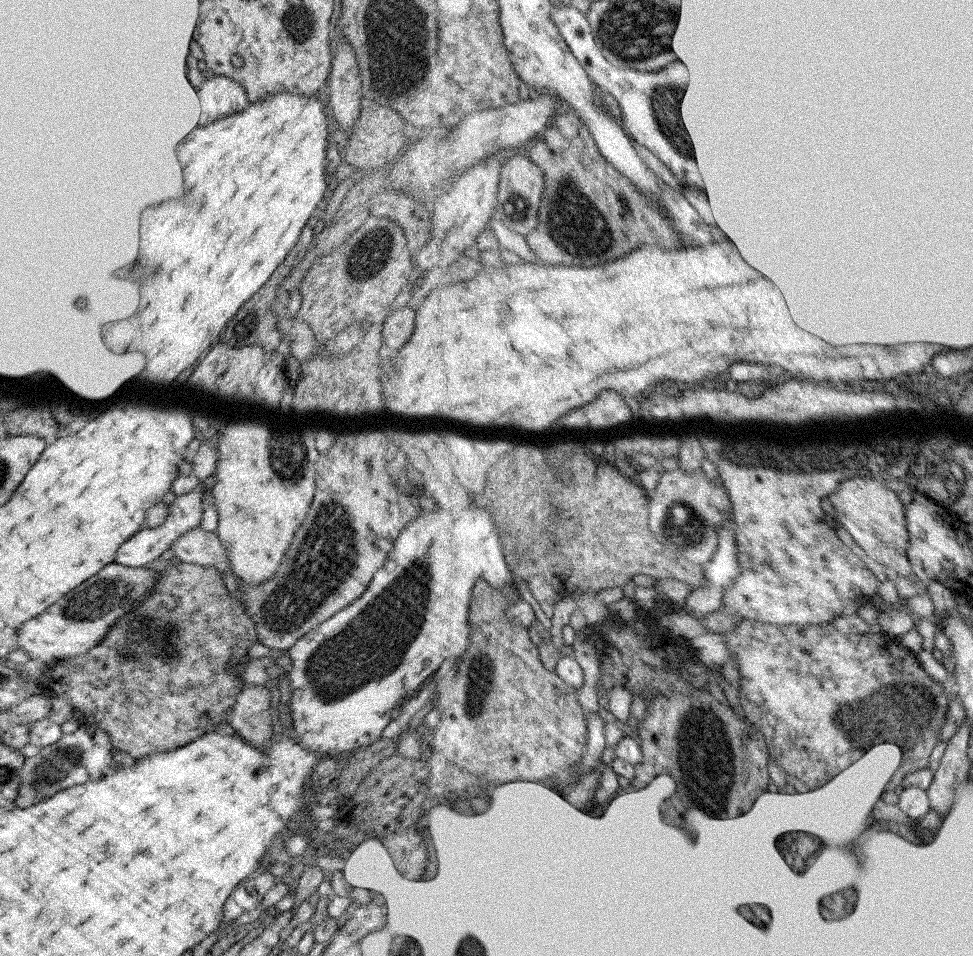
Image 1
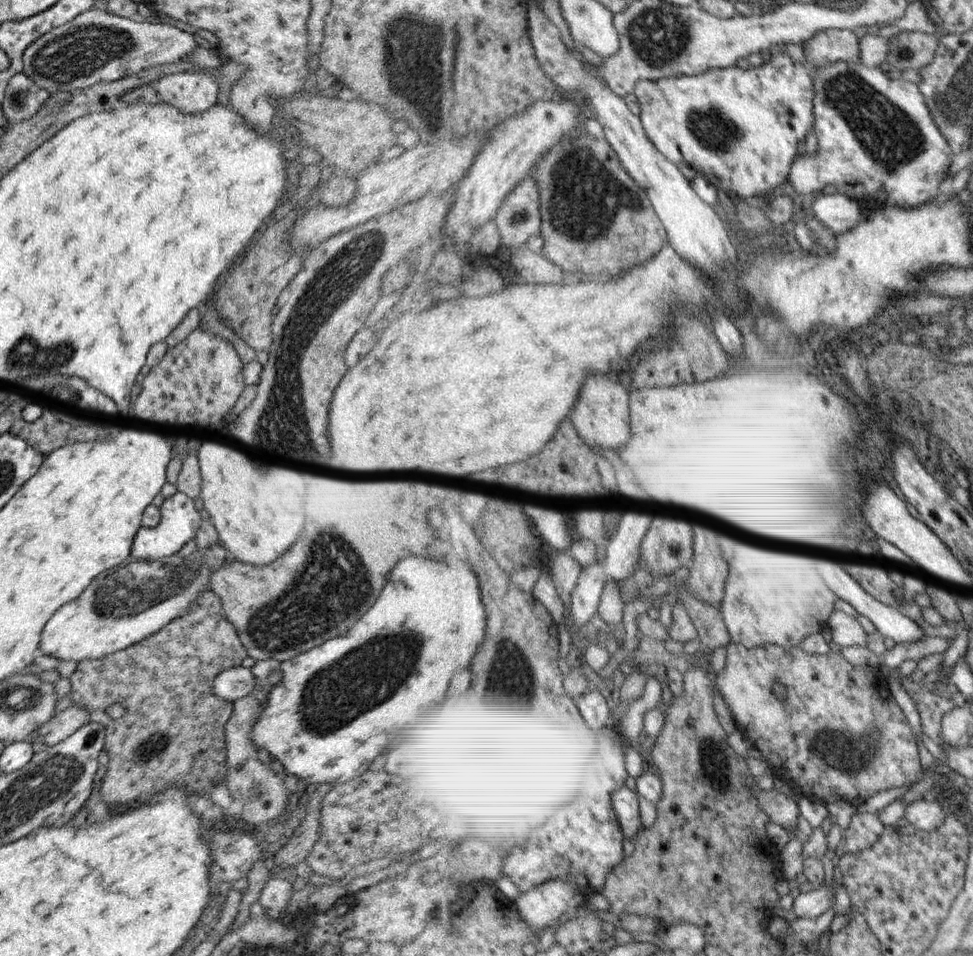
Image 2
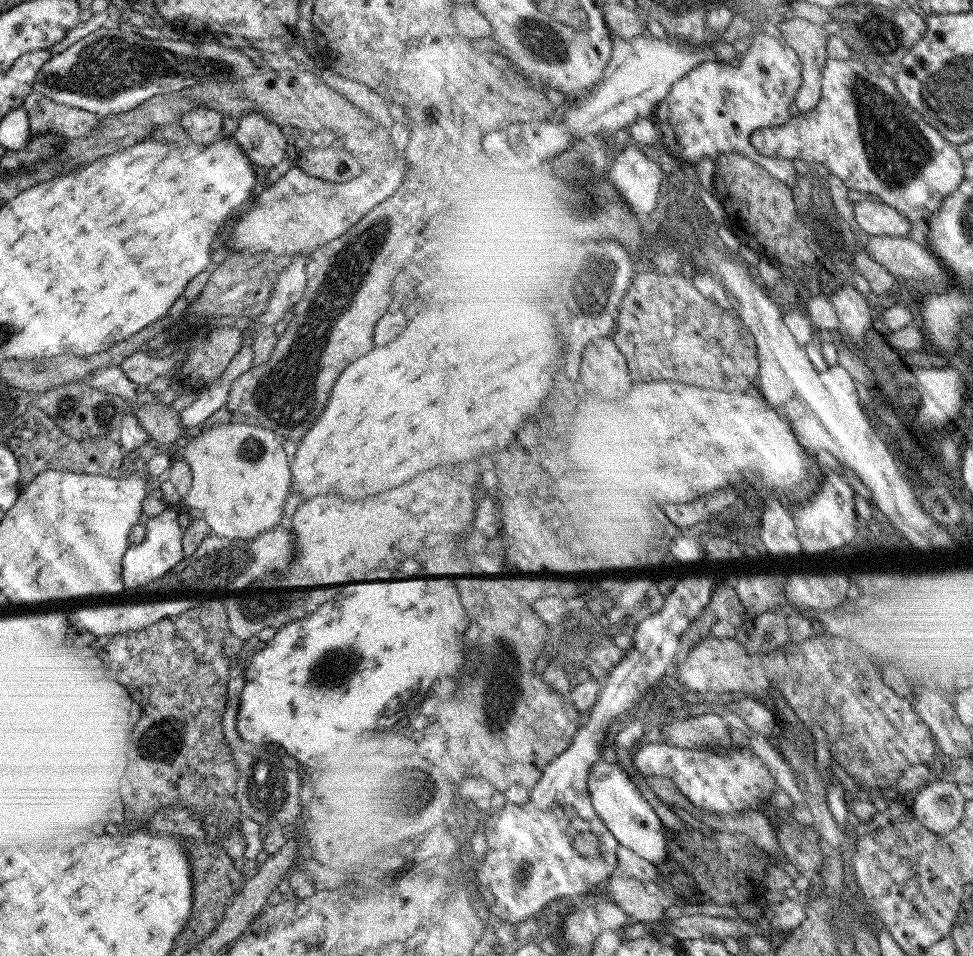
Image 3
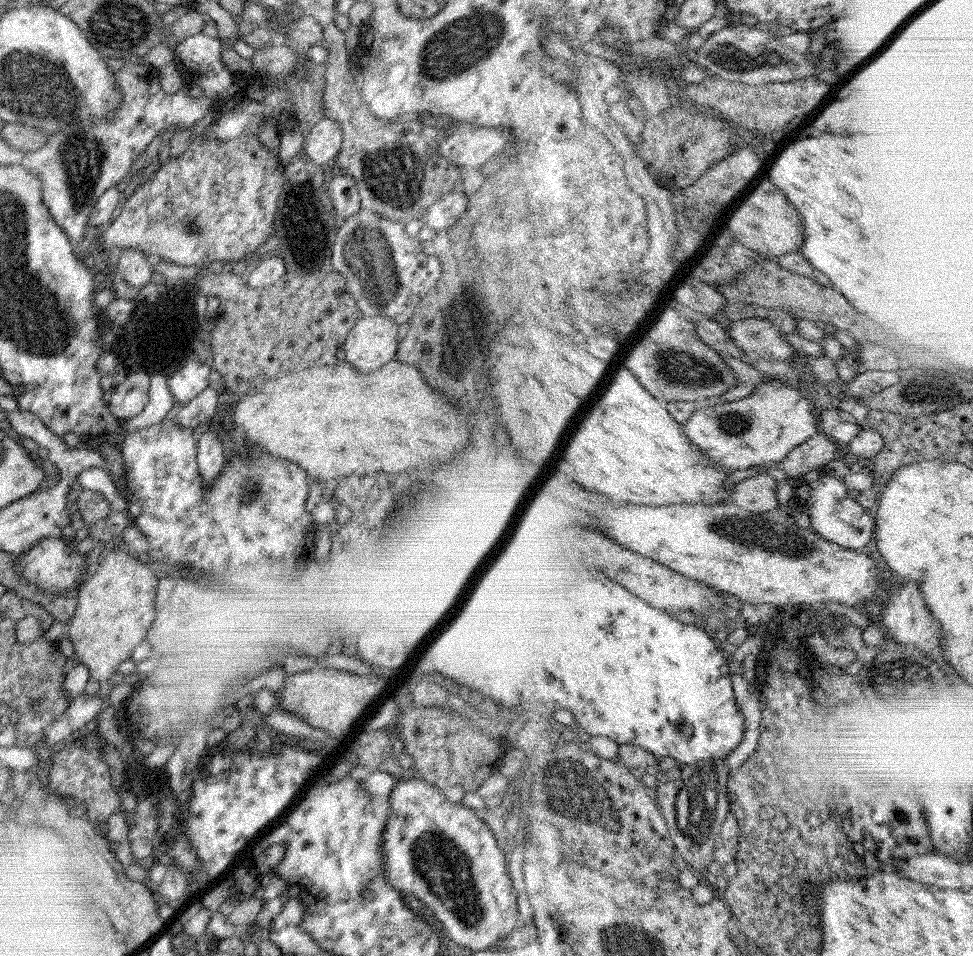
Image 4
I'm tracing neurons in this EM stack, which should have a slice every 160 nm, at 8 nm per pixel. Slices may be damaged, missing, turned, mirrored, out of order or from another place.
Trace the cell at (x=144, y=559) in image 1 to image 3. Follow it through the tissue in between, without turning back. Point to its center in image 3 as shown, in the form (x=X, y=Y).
(x=162, y=550)

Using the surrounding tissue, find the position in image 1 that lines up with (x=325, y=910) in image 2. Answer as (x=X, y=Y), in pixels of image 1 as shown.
(x=330, y=884)

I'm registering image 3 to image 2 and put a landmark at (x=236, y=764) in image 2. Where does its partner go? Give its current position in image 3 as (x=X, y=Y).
(x=243, y=750)

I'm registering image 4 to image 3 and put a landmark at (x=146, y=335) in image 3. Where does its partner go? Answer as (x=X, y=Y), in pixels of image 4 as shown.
(x=860, y=328)

